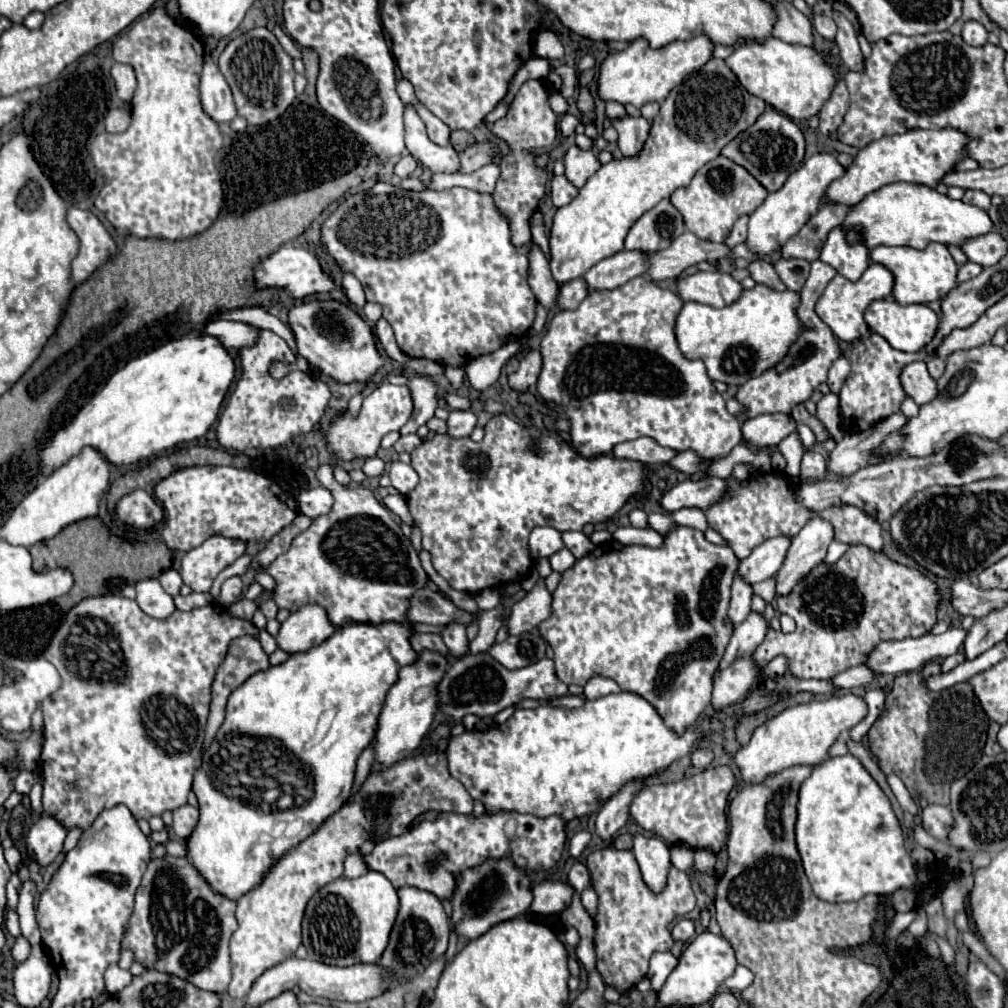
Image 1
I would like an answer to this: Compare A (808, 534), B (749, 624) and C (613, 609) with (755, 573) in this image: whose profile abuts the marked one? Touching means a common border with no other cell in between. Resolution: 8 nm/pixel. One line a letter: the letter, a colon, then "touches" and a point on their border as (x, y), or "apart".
A: touches (785, 558)
B: apart
C: touches (736, 567)

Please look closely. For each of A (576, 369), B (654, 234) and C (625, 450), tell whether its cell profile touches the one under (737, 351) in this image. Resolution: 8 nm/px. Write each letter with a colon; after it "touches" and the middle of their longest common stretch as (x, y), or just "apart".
A: touches (681, 351)
B: apart
C: apart

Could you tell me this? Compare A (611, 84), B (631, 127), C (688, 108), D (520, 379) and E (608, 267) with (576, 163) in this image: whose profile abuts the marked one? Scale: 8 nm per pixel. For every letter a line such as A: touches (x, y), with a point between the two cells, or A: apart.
A: apart
B: apart
C: touches (589, 177)
D: apart
E: apart

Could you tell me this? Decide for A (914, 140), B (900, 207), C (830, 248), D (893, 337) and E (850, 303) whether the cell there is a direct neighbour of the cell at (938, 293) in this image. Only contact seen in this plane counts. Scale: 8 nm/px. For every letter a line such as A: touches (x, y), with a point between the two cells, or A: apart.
A: apart
B: touches (908, 245)
C: touches (868, 256)
D: touches (907, 304)
E: touches (889, 271)

